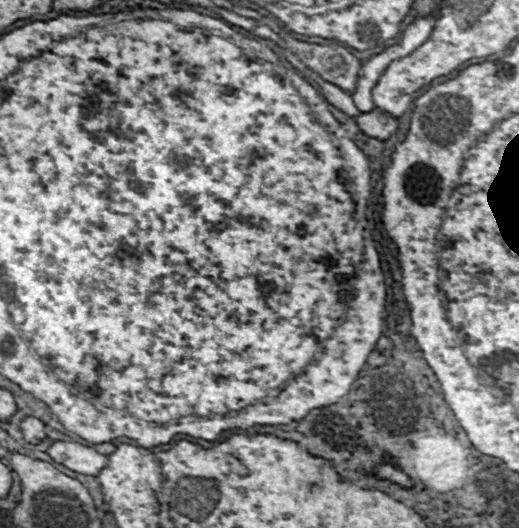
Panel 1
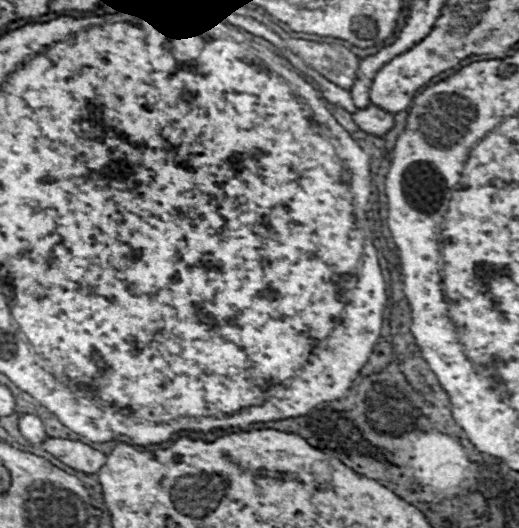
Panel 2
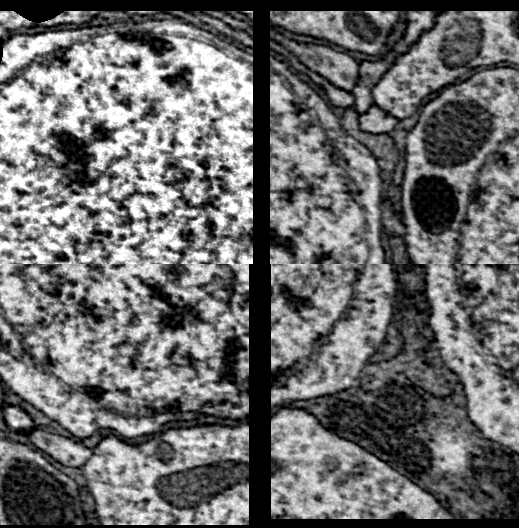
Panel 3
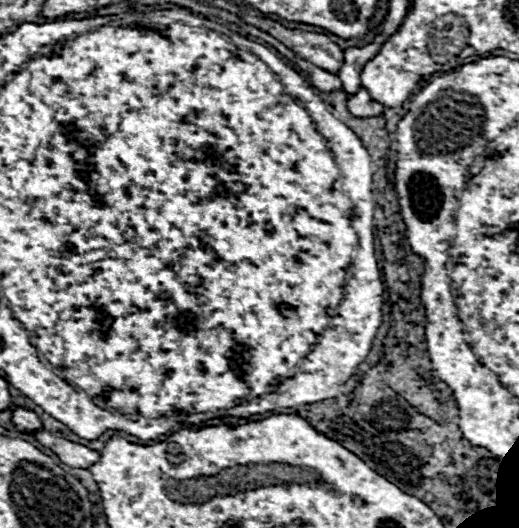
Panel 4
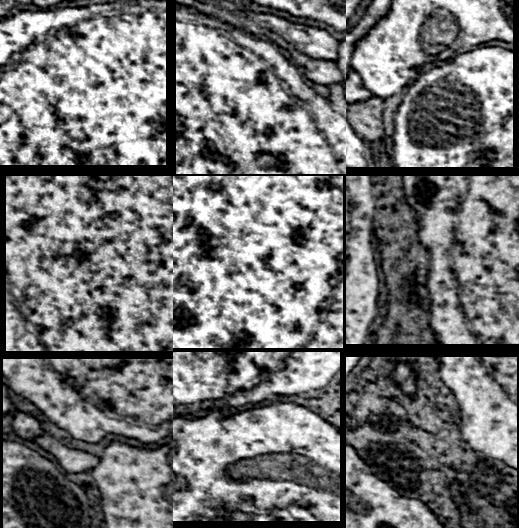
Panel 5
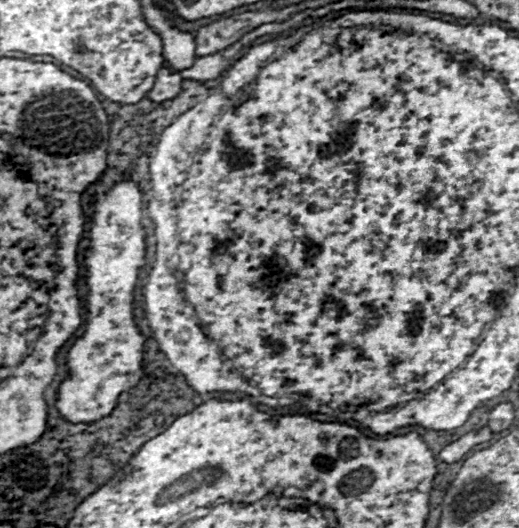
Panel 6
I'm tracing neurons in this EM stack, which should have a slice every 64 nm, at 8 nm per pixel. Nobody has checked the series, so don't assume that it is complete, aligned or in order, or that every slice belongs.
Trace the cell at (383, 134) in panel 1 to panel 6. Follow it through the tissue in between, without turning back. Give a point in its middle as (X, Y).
(166, 85)

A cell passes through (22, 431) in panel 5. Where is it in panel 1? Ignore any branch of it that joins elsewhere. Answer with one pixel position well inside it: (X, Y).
(34, 430)

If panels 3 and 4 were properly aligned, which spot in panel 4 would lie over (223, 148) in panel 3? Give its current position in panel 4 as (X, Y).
(230, 137)

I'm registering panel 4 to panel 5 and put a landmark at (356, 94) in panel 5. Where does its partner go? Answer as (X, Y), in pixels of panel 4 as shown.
(363, 103)

